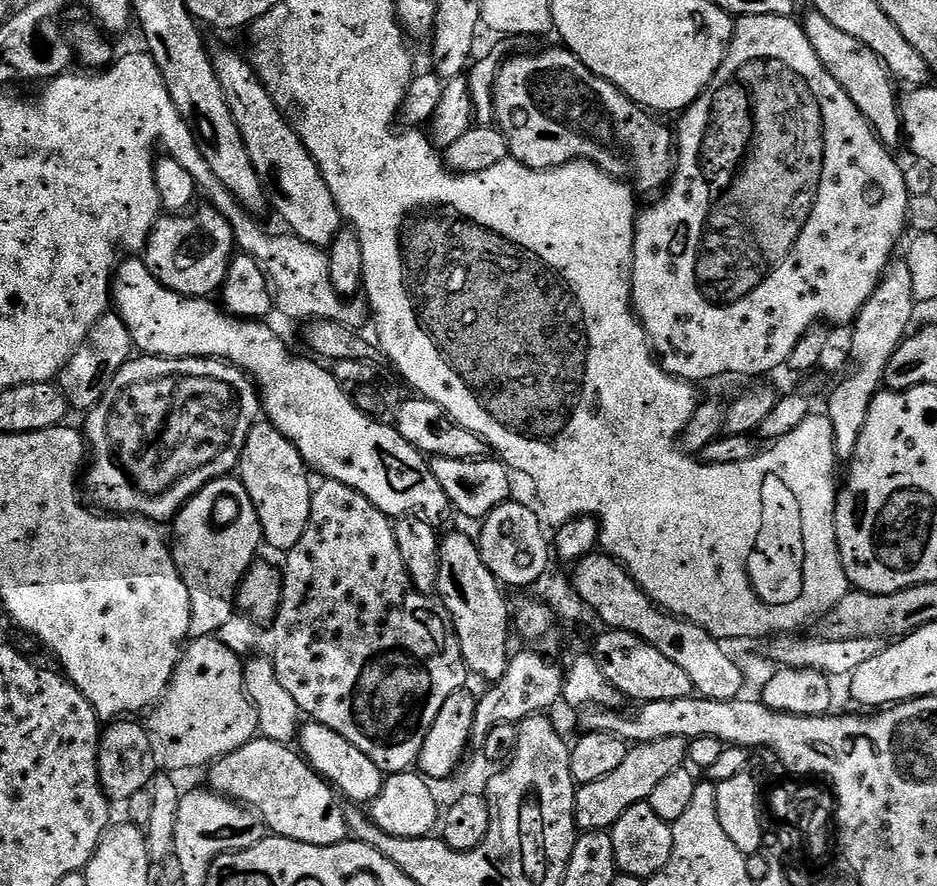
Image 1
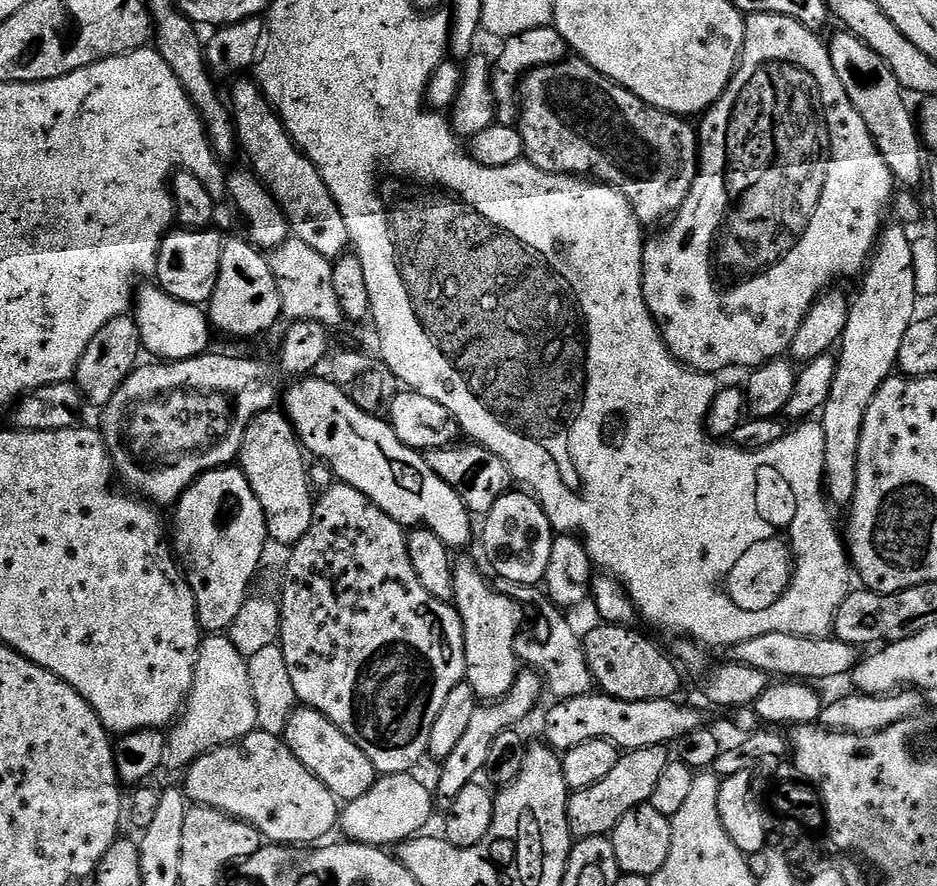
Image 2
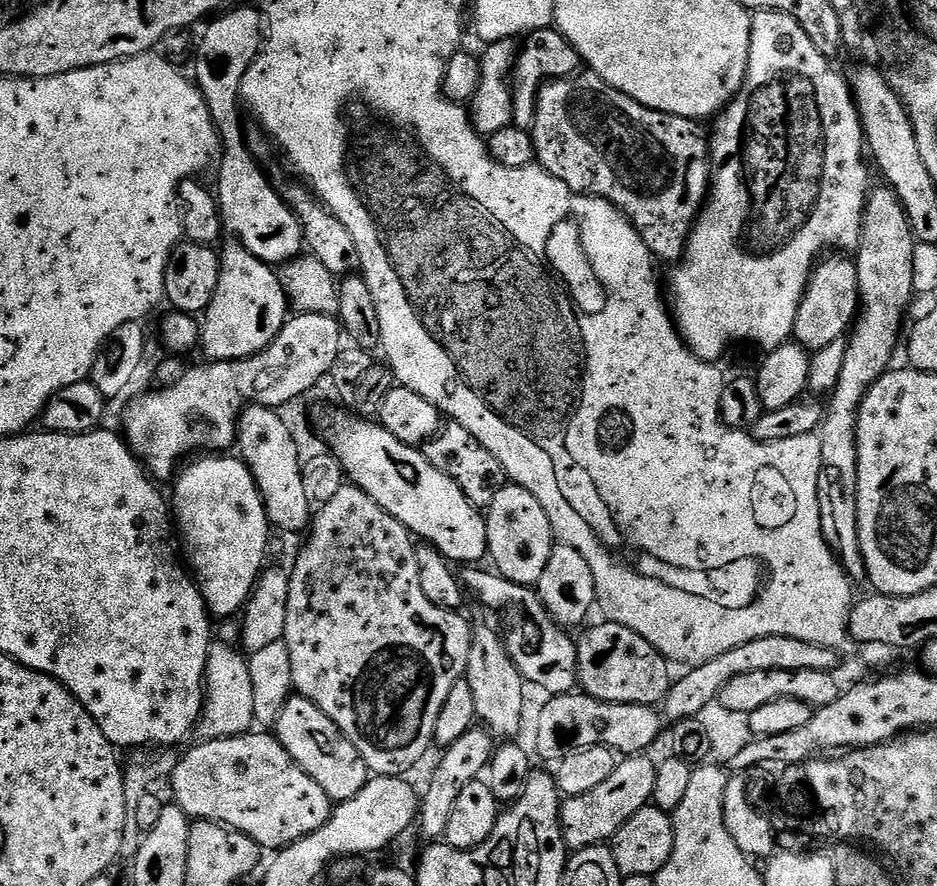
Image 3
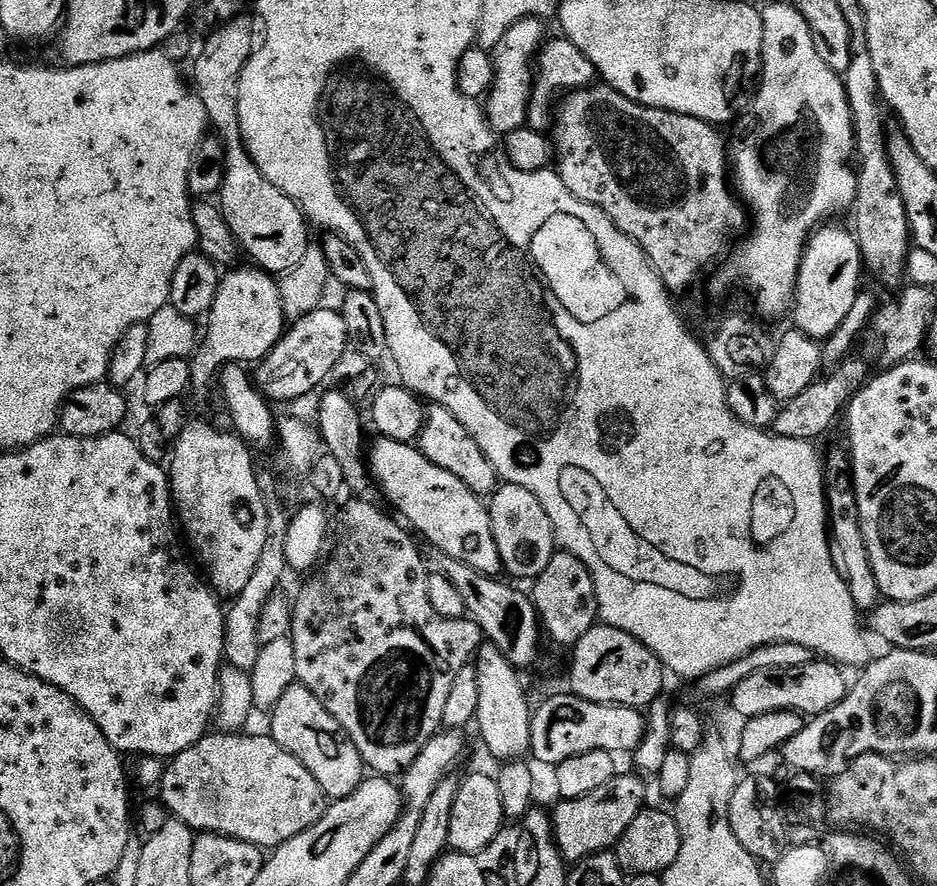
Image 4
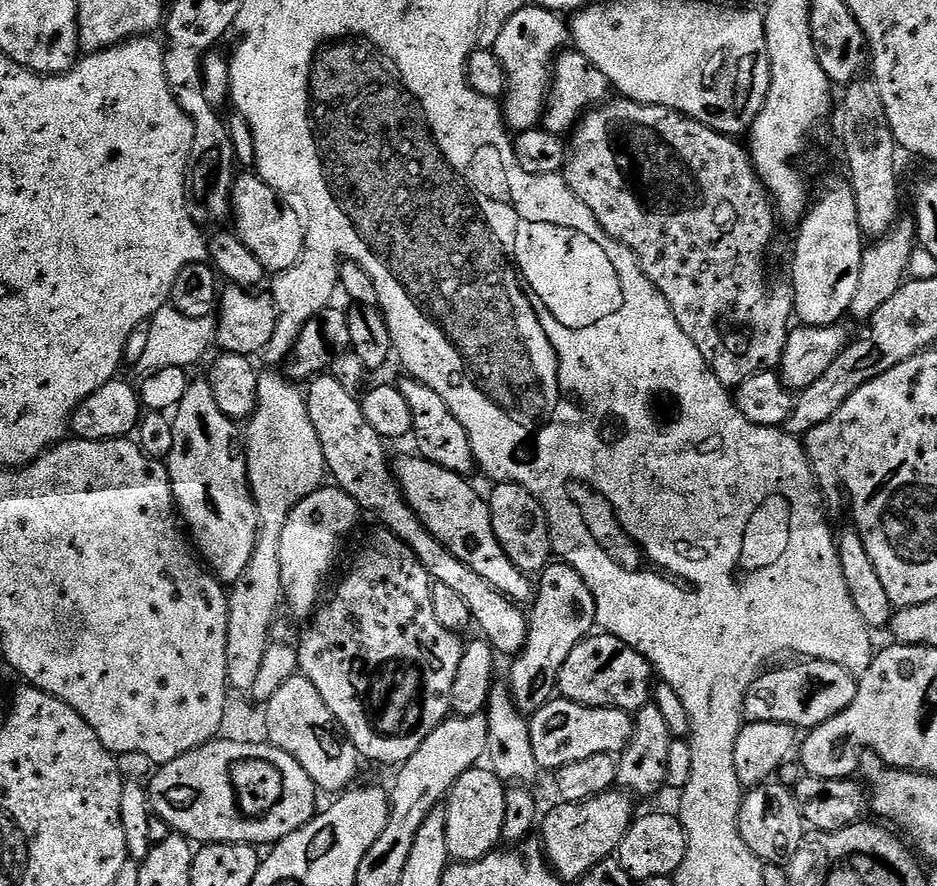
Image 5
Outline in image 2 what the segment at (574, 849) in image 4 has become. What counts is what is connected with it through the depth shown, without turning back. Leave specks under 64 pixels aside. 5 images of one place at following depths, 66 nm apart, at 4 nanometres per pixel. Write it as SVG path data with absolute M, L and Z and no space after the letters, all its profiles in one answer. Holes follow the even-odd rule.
M650 746L642 750L624 752L618 766L589 788L577 788L568 798L568 825L576 840L591 836L608 836L622 822L622 814L649 803L654 794L654 782L670 763L670 752L664 746Z

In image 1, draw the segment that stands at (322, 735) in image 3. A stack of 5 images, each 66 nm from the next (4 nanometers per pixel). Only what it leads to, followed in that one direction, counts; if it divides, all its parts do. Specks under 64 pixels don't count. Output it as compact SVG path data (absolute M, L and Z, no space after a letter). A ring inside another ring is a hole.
M315 722L305 723L299 730L298 748L308 765L323 780L328 781L345 801L352 800L348 802L356 806L368 806L378 798L386 779L385 772L374 766L374 762L366 758L366 754L362 754L362 750L354 746L354 742L346 742L342 734L334 734L330 726Z

